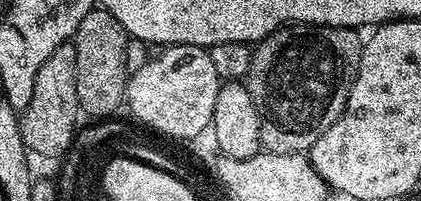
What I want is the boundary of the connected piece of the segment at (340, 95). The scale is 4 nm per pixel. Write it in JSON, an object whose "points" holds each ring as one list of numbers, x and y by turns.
{"points":[[289,23,255,42,246,84,260,120,260,144,270,153,304,153,342,115,360,62,361,34,329,25]]}

